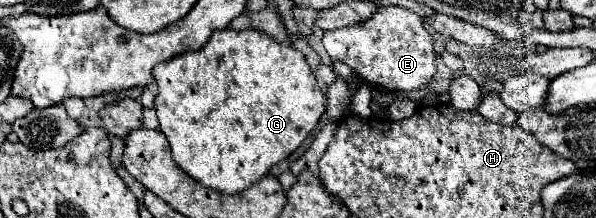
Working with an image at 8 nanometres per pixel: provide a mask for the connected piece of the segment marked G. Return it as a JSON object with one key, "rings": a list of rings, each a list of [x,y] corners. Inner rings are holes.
{"rings":[[[215,30],[201,50],[173,56],[153,68],[159,94],[155,110],[159,130],[167,136],[173,160],[199,184],[223,194],[249,188],[273,164],[295,152],[325,112],[325,94],[305,56],[289,44],[279,44],[257,30]]]}

